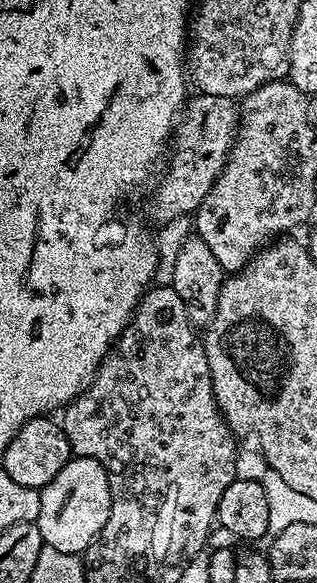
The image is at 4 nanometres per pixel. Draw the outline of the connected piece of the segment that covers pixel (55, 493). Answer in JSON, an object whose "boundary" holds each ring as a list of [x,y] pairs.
{"boundary":[[[73,456],[47,486],[40,489],[39,518],[35,521],[44,547],[81,554],[100,536],[111,514],[109,475],[95,458]]]}

